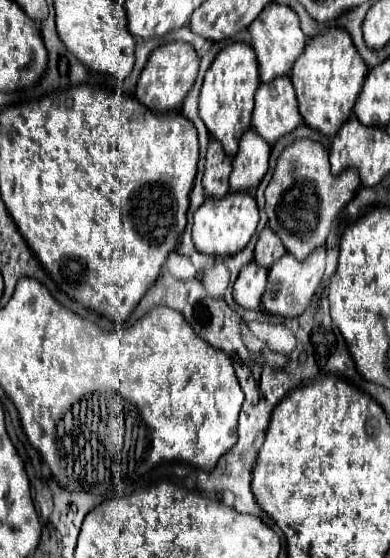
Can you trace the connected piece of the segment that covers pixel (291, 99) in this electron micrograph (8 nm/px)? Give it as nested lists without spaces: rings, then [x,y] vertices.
[[[287,75],[259,85],[255,93],[251,127],[255,127],[255,131],[267,143],[275,143],[279,137],[291,133],[301,123],[303,119],[299,113],[295,89]]]

